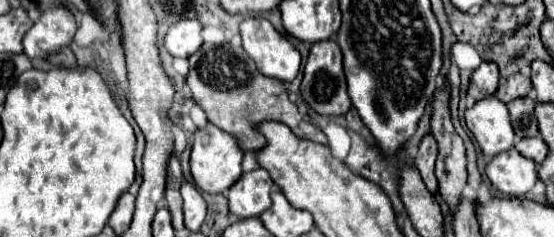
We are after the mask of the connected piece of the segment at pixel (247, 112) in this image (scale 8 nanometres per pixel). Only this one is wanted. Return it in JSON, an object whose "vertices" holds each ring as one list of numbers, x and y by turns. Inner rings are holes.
{"vertices":[[203,44,189,58,191,70,187,76,187,86,193,92,193,100,207,112,211,124,219,126,221,130,237,136,239,146,243,152,251,150,257,152,265,148,265,138,257,132,257,126,263,120,277,120,287,124,295,136,303,140,313,140,319,144,327,144,325,134,319,126,315,126,309,116,303,116,297,106,285,94,283,82,275,82,255,70,255,62,243,48,233,48,231,44],[311,122,311,126,309,126]]}

